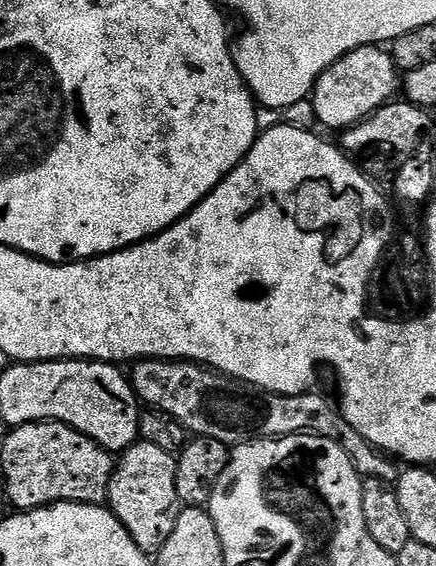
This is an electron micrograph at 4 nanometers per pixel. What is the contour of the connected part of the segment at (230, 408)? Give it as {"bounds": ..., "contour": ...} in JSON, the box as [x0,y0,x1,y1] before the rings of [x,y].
{"bounds":[131,359,399,483],"contour":[[[150,359],[136,362],[132,369],[131,384],[138,402],[151,409],[167,411],[167,415],[179,419],[179,423],[183,423],[190,434],[219,439],[224,445],[236,447],[254,439],[316,433],[319,437],[339,443],[339,447],[347,451],[361,478],[370,477],[393,483],[399,476],[398,462],[363,439],[363,435],[359,435],[359,431],[347,423],[340,408],[334,402],[332,405],[327,398],[320,397],[317,391],[306,391],[294,397],[266,393],[263,389],[255,389],[244,381],[227,377],[195,361]]]}

